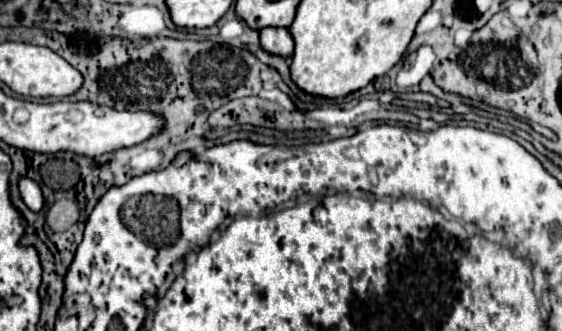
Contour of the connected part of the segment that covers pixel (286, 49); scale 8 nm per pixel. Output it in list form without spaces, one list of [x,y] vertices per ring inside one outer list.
[[[263,28],[259,34],[261,34],[261,46],[269,54],[277,54],[277,56],[293,54],[295,42],[287,28]]]

